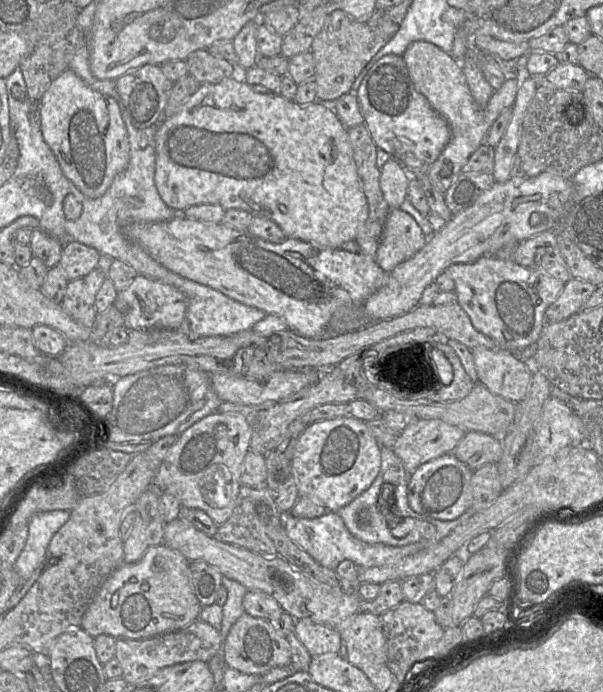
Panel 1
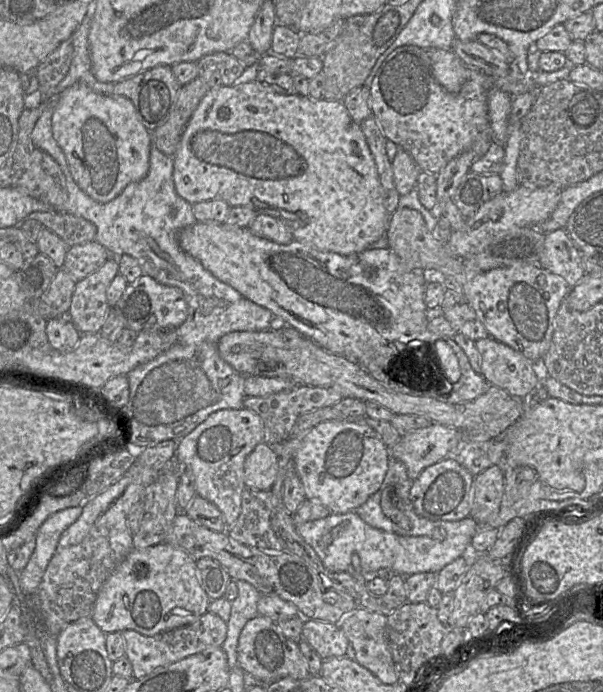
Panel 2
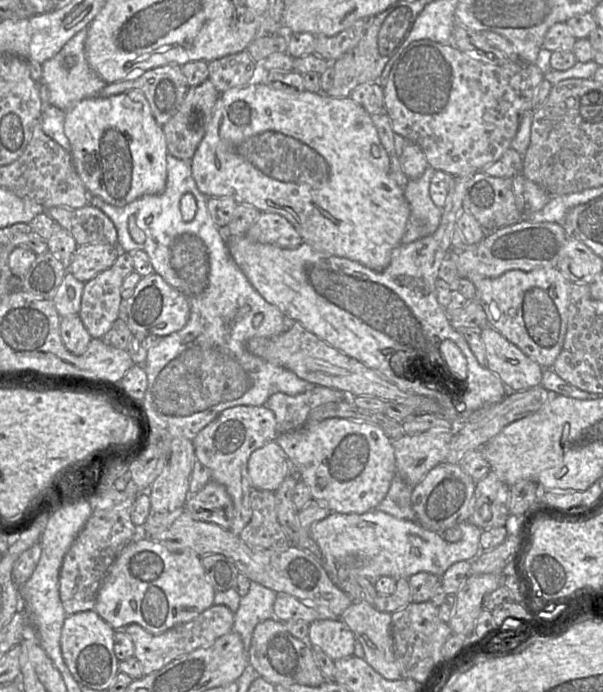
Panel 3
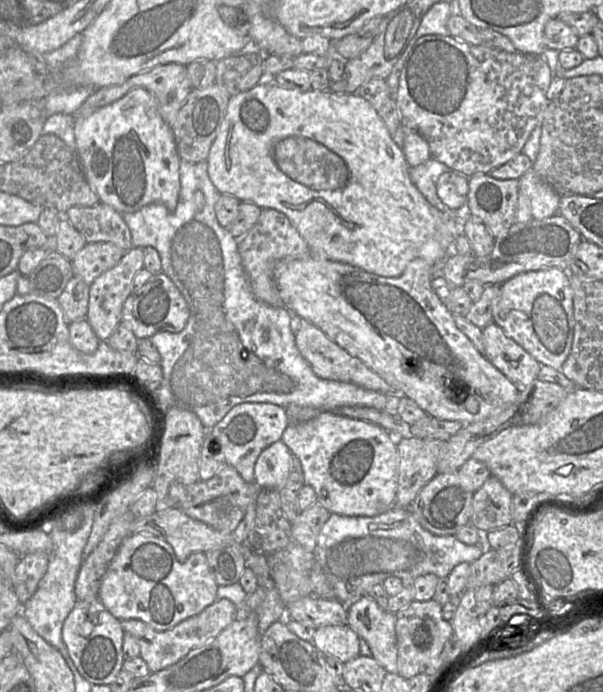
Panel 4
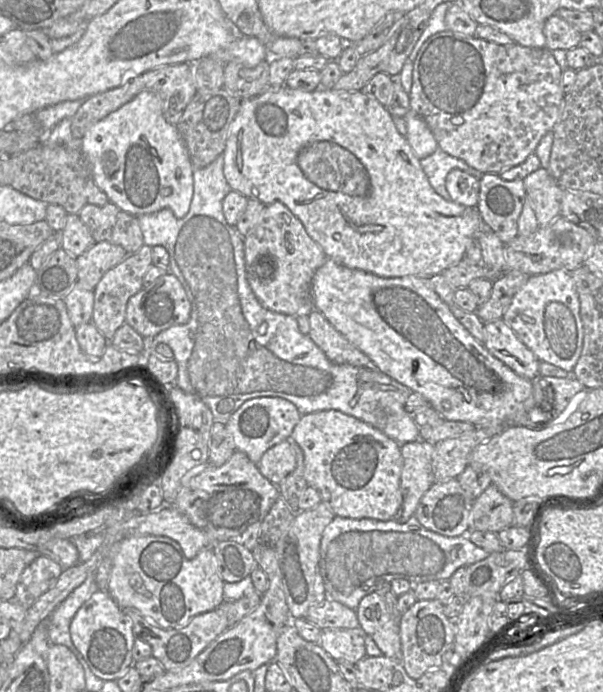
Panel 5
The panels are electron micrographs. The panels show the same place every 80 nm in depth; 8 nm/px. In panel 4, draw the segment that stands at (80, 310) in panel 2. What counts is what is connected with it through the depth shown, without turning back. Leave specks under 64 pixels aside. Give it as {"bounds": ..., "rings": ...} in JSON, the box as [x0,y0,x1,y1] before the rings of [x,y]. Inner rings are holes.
{"bounds":[85,247,143,341],"rings":[[[132,247],[126,251],[113,268],[105,271],[89,285],[89,302],[85,320],[89,322],[100,341],[107,341],[115,328],[122,322],[125,300],[133,293],[133,279],[143,269],[143,248]]]}

